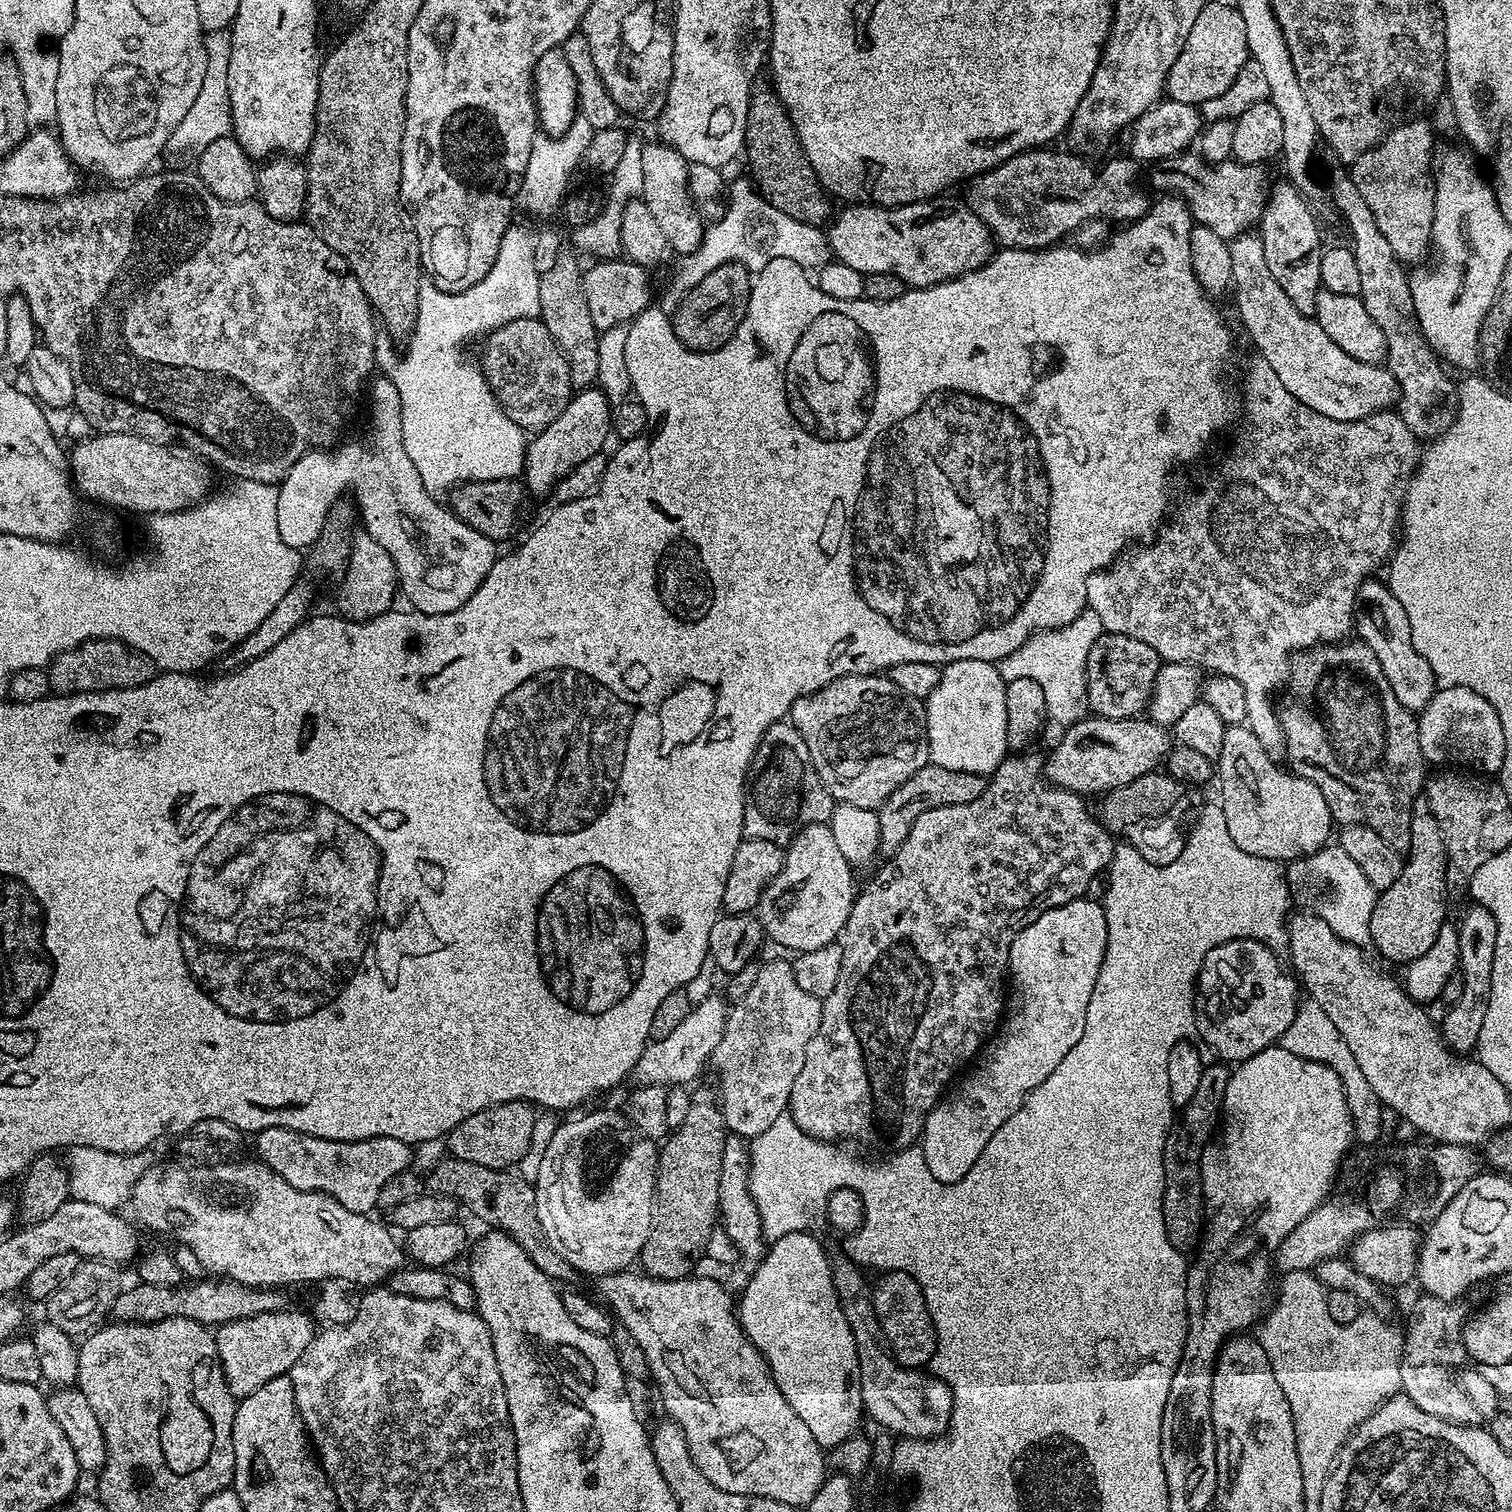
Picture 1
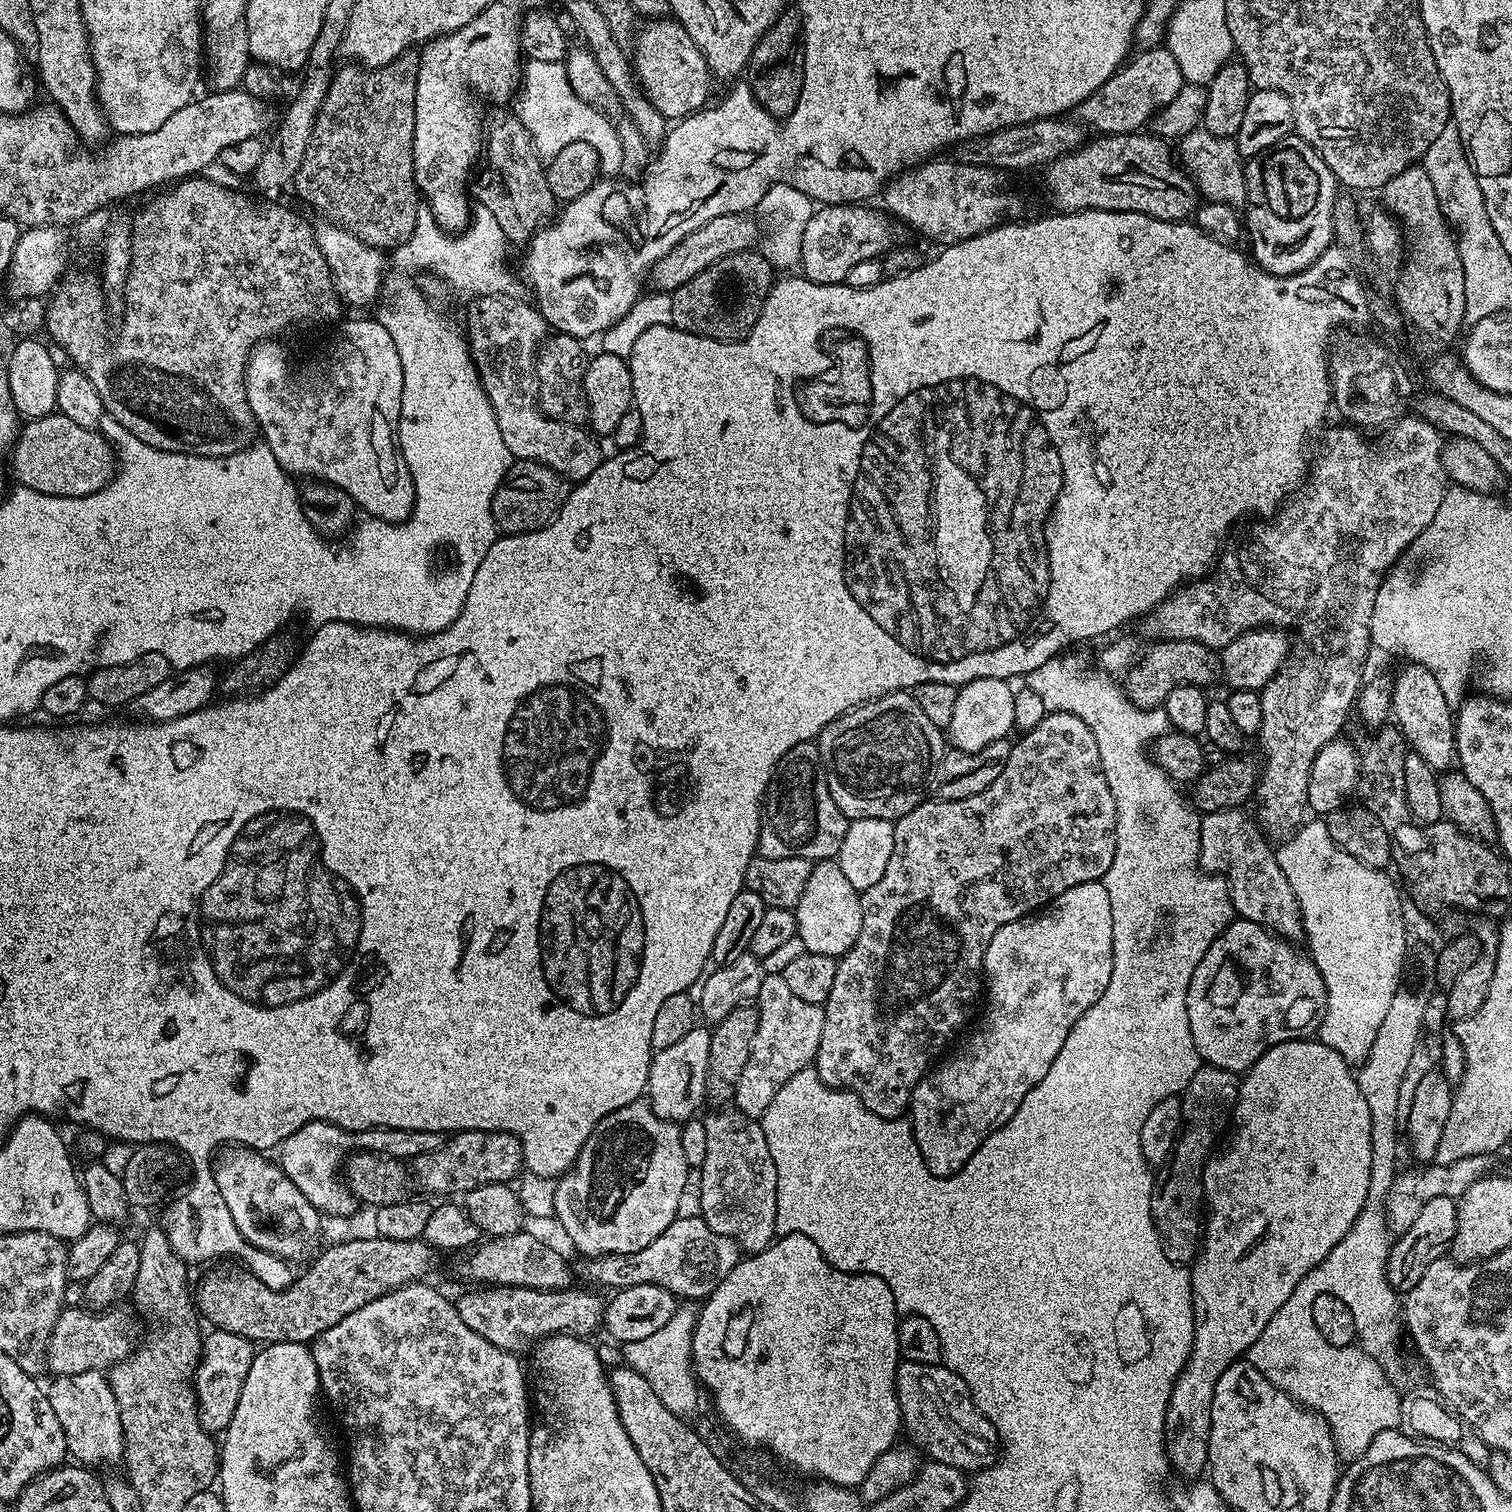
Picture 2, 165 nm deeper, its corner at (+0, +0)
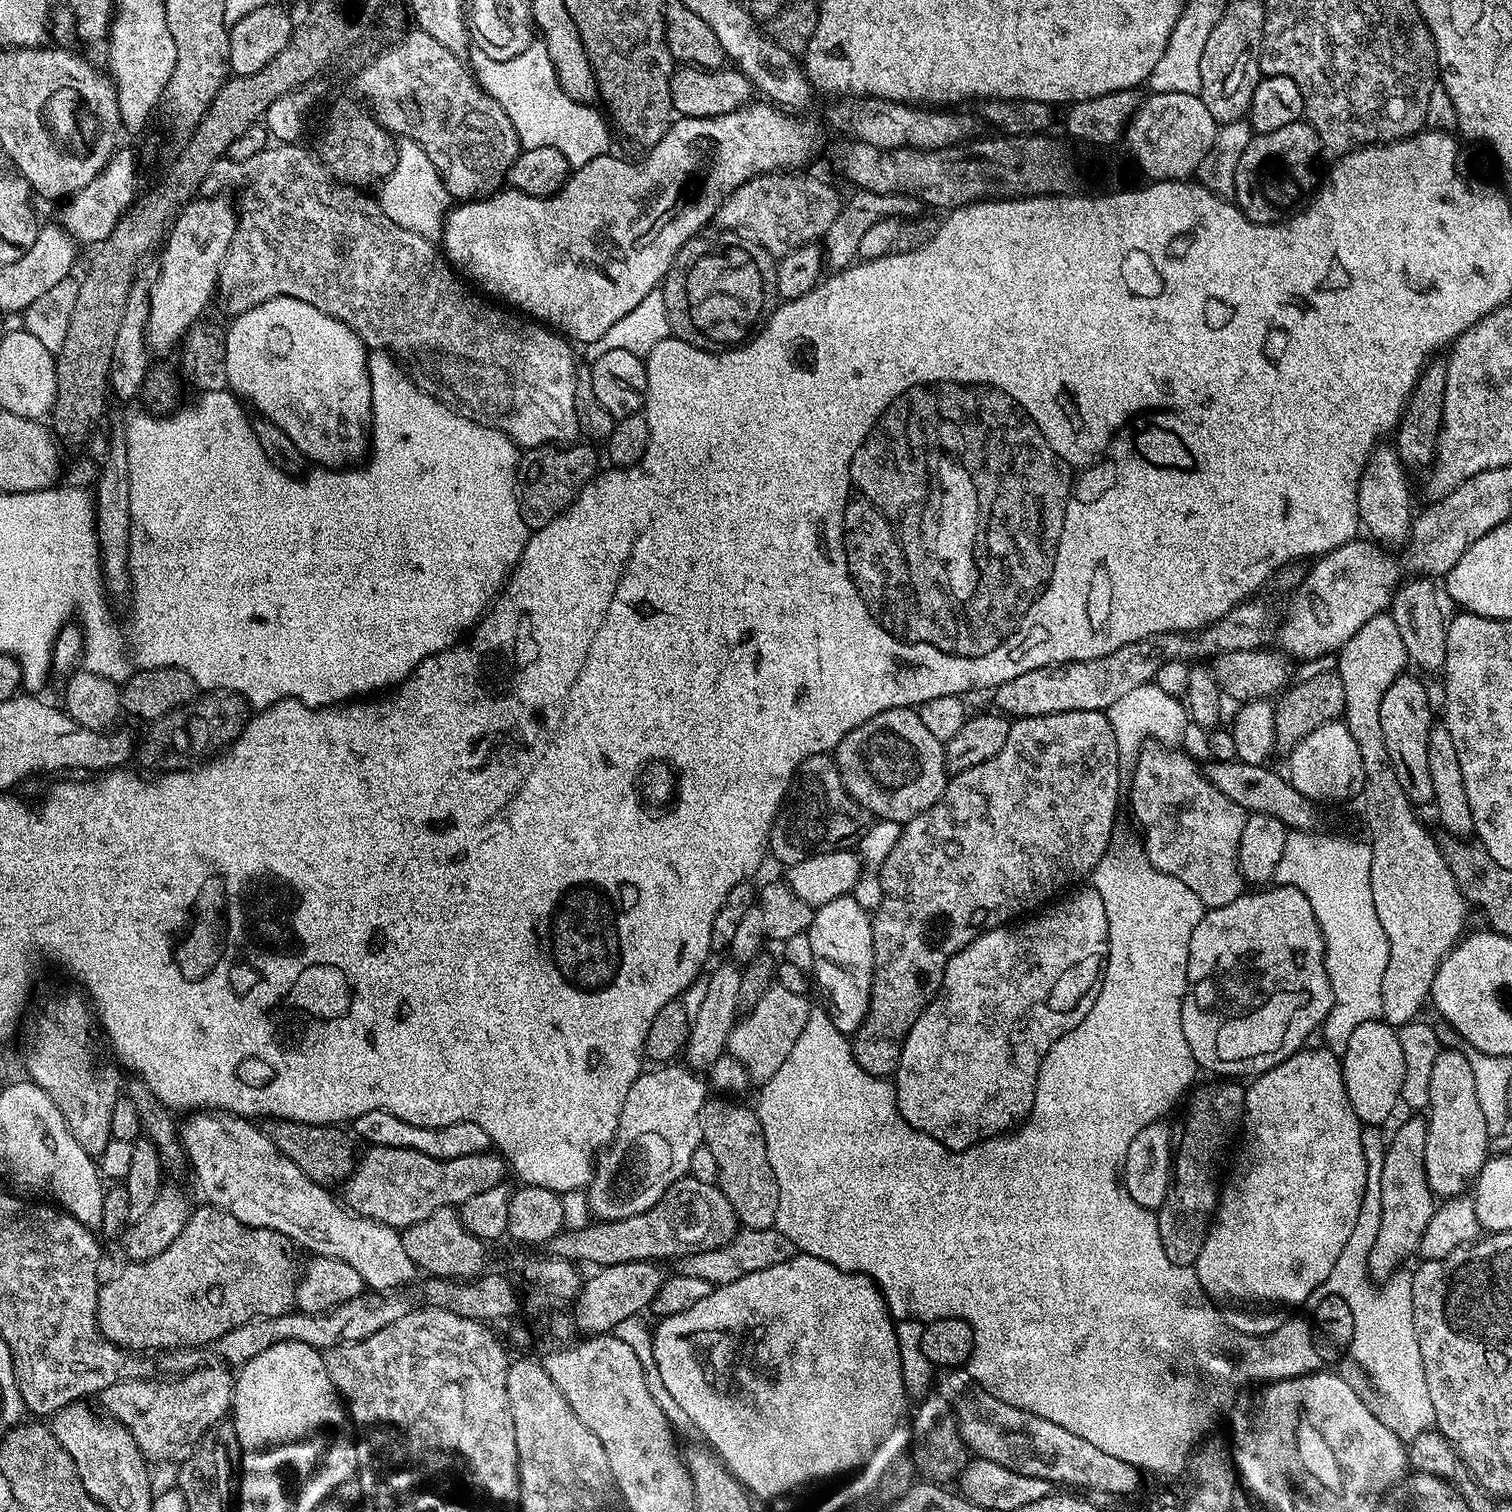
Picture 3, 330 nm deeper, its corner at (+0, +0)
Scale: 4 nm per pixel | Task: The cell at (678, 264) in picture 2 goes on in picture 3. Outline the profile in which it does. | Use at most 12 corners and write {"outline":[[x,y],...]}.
{"outline":[[763,172],[714,217],[783,258],[816,244],[842,197],[816,176]]}

